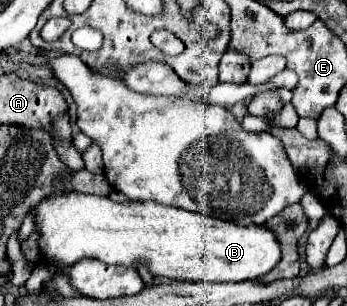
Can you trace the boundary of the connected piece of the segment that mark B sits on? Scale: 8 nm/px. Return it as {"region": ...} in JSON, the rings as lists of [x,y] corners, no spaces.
{"region":[[[64,192],[36,204],[34,222],[40,230],[40,252],[56,266],[70,266],[82,258],[98,258],[106,264],[124,266],[136,266],[146,260],[150,264],[150,272],[162,278],[190,282],[244,282],[266,276],[282,258],[280,240],[266,224],[238,224],[156,202],[116,204],[110,198],[94,194]]]}

